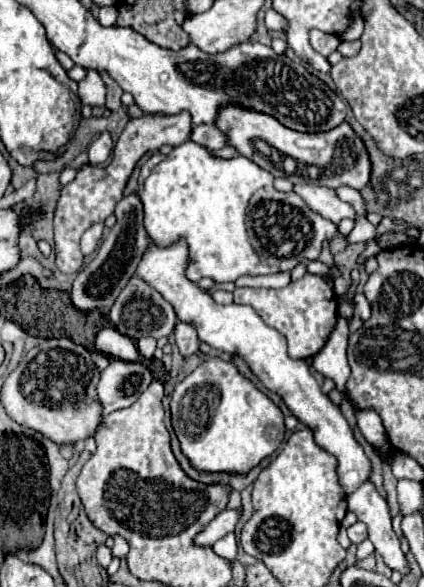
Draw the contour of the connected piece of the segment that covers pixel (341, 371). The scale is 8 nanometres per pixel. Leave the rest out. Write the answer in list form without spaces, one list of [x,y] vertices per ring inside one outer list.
[[[343,317],[337,319],[337,325],[329,337],[329,341],[325,343],[325,347],[313,357],[313,367],[317,373],[321,373],[323,377],[329,377],[335,381],[335,387],[347,395],[347,379],[351,375],[349,363],[347,363],[347,337],[349,337],[349,327],[347,321]]]

